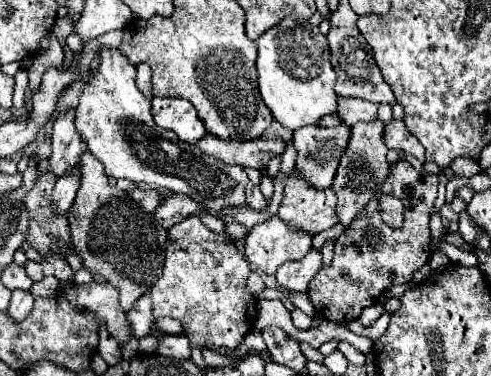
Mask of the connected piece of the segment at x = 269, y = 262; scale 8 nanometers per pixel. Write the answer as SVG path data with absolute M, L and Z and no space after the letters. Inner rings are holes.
M271 216L267 222L253 226L253 230L249 232L247 240L245 240L245 258L263 274L275 274L277 268L285 262L291 260L301 260L309 250L311 250L311 236L309 234L301 234L301 232L293 232L291 228L287 228L279 216Z

